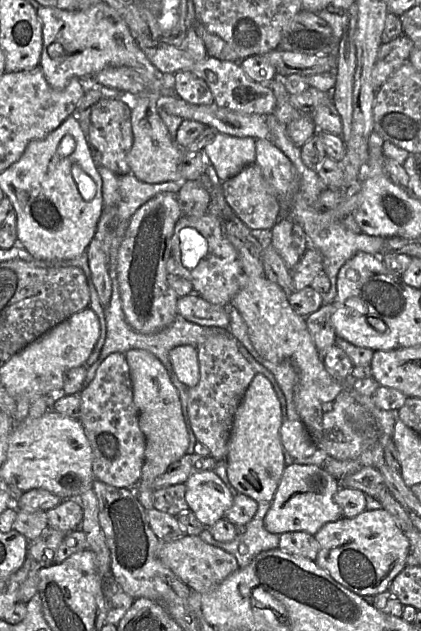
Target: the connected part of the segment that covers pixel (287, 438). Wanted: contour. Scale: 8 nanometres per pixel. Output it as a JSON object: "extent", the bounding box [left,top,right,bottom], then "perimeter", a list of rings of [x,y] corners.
{"extent":[280,419,317,459],"perimeter":[[[285,419],[280,429],[284,450],[294,459],[312,456],[317,447],[301,420]]]}

